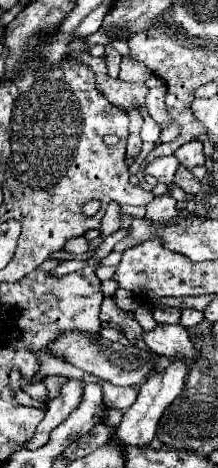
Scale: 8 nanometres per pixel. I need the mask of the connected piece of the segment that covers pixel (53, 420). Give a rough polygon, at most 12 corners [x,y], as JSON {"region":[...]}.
{"region":[[67,380],[61,396],[37,426],[25,450],[47,444],[59,426],[81,402],[85,382]]}

